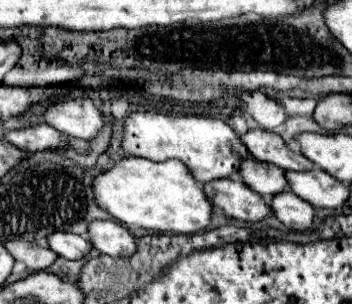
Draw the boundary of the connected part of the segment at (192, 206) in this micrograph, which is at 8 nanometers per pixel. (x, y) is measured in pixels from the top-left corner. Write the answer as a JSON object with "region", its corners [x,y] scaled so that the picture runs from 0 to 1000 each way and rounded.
{"region":[[[352,513],[261,592],[261,632],[267,664],[364,750],[545,770],[585,757],[597,737],[602,671],[591,671],[574,605],[557,605],[506,526],[432,533],[415,520]]]}

